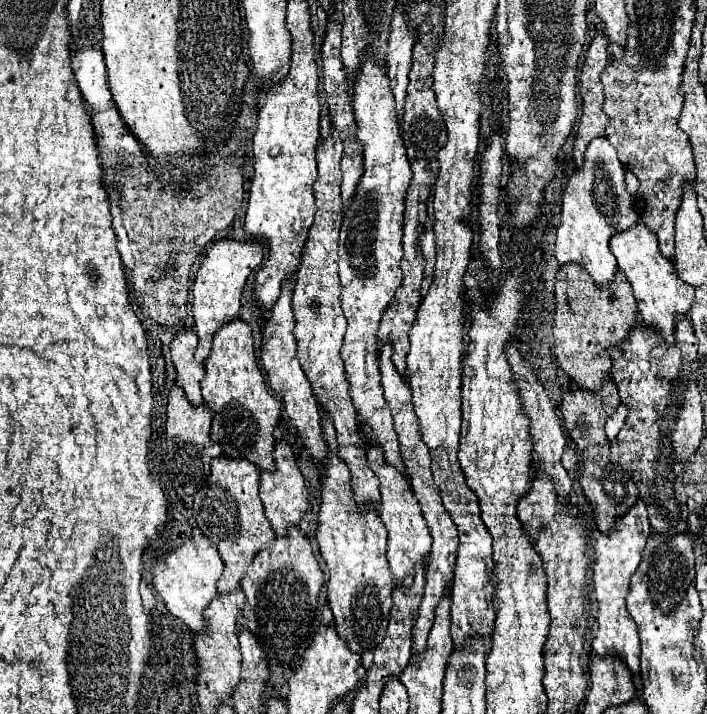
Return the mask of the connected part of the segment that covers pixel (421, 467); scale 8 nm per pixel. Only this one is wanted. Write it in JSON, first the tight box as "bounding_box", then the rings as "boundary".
{"bounding_box":[380,343,458,653],"boundary":[[[384,343],[384,347],[380,347],[380,375],[382,375],[382,387],[384,387],[384,397],[388,401],[388,407],[392,411],[394,417],[394,429],[398,433],[400,439],[400,455],[402,461],[406,465],[414,495],[422,507],[422,515],[430,527],[430,535],[432,535],[432,549],[428,555],[428,565],[426,565],[426,589],[422,595],[422,603],[418,607],[418,619],[414,625],[414,645],[412,645],[412,653],[414,651],[424,651],[426,649],[426,635],[432,629],[434,623],[434,609],[440,601],[440,597],[444,595],[444,589],[452,583],[454,579],[454,563],[456,563],[456,549],[458,549],[458,531],[454,527],[454,521],[446,515],[446,509],[442,507],[442,499],[440,499],[440,491],[432,479],[432,471],[430,471],[430,455],[428,449],[420,437],[420,429],[418,429],[418,419],[416,413],[412,409],[412,395],[410,395],[410,383],[406,381],[404,375],[400,375],[396,371],[396,367],[392,367],[392,343]]]}

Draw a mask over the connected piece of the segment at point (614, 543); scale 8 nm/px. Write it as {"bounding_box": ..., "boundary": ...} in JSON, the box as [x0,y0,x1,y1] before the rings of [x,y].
{"bounding_box":[592,501,650,673],"boundary":[[[636,501],[636,505],[630,507],[630,511],[614,523],[614,529],[610,533],[600,533],[598,529],[592,529],[592,583],[594,583],[594,595],[598,601],[598,633],[592,641],[592,649],[598,655],[618,655],[632,673],[640,673],[640,641],[636,623],[630,619],[626,611],[626,595],[630,589],[630,577],[638,569],[640,563],[640,551],[646,545],[650,533],[648,513],[646,505],[642,501]]]}

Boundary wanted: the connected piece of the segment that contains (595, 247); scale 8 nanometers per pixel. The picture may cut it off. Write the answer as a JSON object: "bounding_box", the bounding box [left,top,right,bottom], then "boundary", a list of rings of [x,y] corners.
{"bounding_box":[556,137,638,287],"boundary":[[[606,137],[592,139],[584,153],[584,167],[574,171],[564,197],[562,197],[562,213],[556,237],[556,253],[560,265],[564,263],[578,263],[582,265],[592,279],[608,287],[614,281],[616,257],[612,255],[608,241],[614,233],[626,231],[638,219],[634,199],[626,191],[624,183],[624,167],[618,161],[616,149],[608,143]]]}

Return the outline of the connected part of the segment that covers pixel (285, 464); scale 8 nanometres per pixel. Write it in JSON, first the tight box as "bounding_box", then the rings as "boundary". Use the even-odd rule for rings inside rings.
{"bounding_box":[260,441,308,537],"boundary":[[[278,441],[274,447],[274,459],[276,459],[276,469],[272,471],[260,471],[260,499],[264,503],[266,517],[276,533],[276,537],[284,537],[288,531],[290,521],[300,521],[302,515],[308,509],[308,491],[304,487],[302,473],[294,461],[292,445],[286,441]]]}

